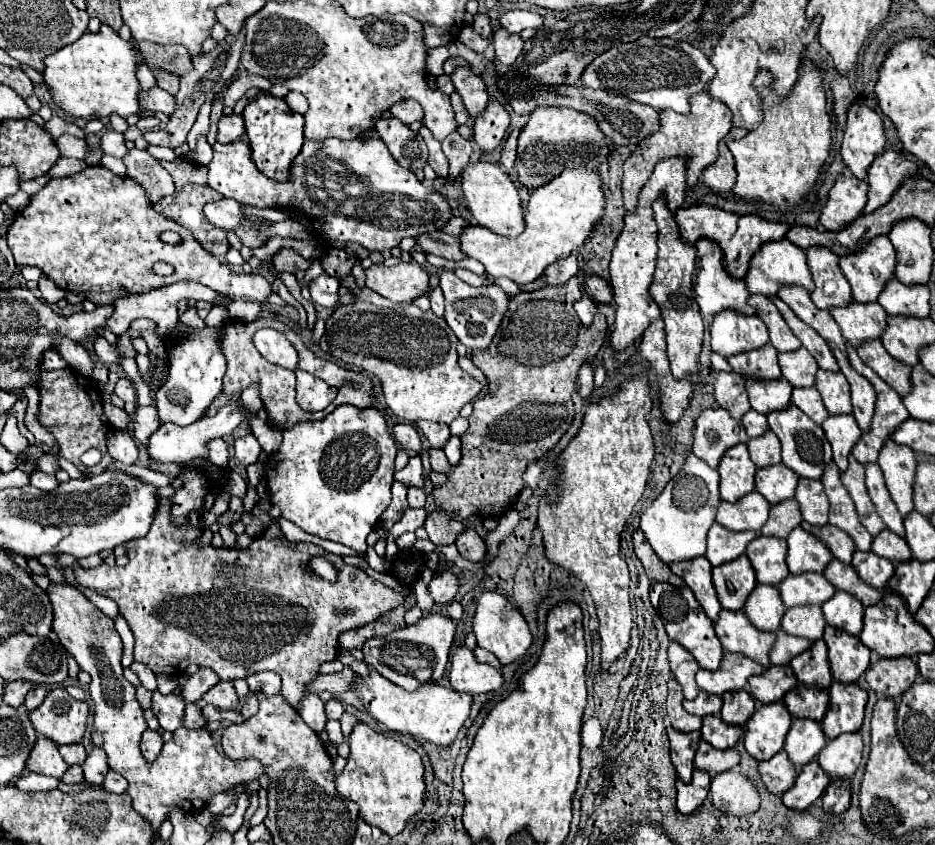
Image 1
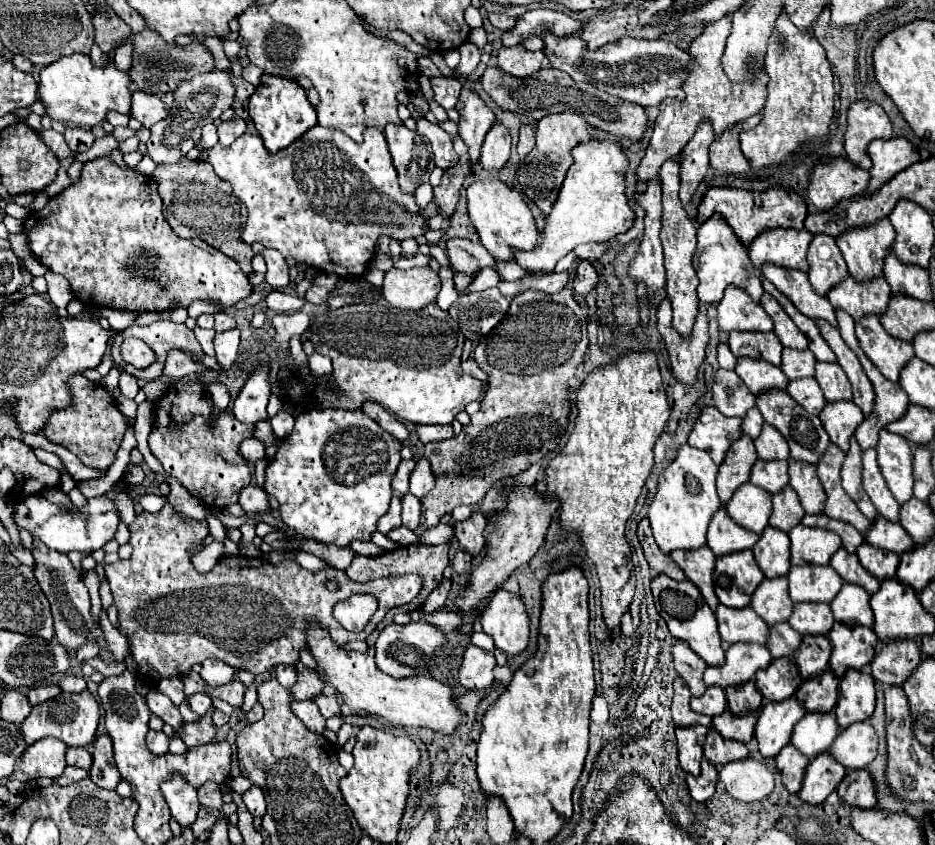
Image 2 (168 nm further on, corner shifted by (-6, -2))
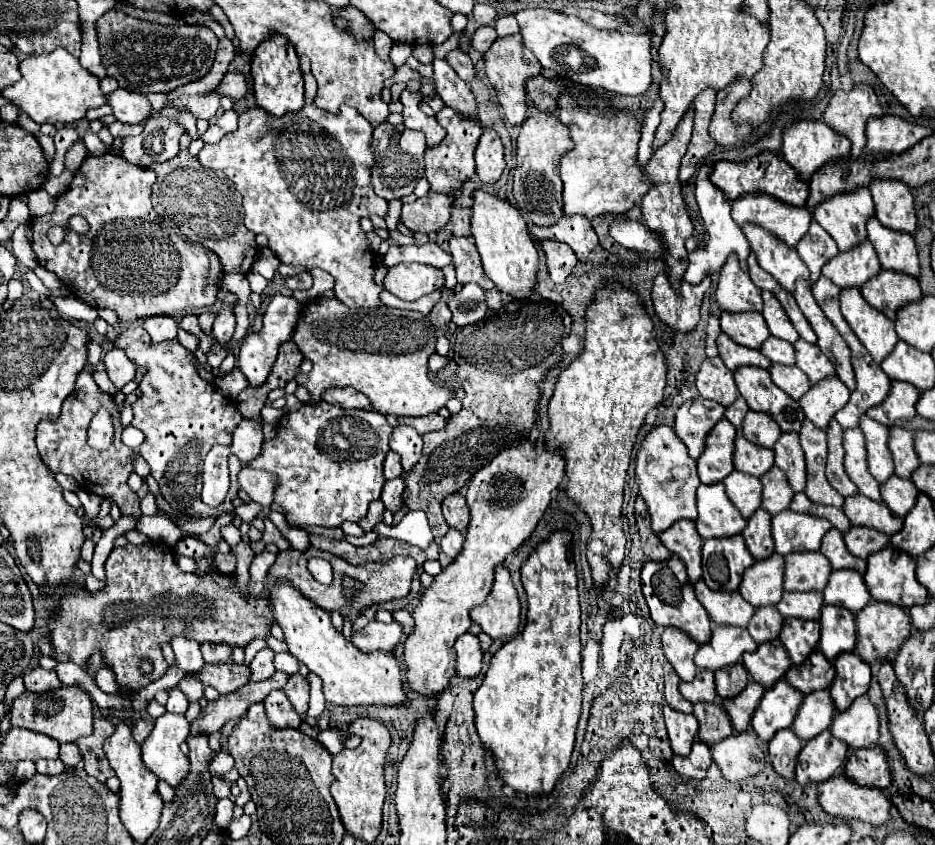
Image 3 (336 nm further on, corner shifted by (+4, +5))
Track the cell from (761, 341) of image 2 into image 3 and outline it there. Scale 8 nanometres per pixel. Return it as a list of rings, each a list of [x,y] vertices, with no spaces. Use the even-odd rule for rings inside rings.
[[[721,313],[721,329],[735,341],[751,349],[759,349],[771,335],[761,313]]]

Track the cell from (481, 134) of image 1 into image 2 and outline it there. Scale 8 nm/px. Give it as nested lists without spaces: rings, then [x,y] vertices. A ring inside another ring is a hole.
[[[493,124],[481,146],[481,166],[485,170],[499,170],[511,154],[511,132],[503,124]]]

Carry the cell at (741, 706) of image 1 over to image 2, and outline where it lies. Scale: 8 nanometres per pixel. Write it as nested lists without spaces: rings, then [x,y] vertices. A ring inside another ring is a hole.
[[[741,684],[739,688],[727,688],[727,704],[729,710],[737,716],[741,714],[749,714],[749,712],[757,712],[763,704],[763,696],[761,692],[755,688],[755,684]]]

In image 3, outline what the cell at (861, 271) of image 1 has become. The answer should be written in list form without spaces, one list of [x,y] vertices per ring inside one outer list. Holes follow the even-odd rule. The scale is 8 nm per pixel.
[[[859,187],[819,203],[813,209],[813,219],[827,229],[827,233],[839,245],[839,251],[849,251],[857,243],[865,241],[865,225],[873,213],[871,191],[867,187]]]

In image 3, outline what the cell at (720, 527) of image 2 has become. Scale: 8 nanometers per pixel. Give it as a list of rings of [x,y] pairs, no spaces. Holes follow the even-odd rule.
[[[715,483],[715,485],[699,485],[697,489],[697,531],[703,539],[711,537],[731,537],[739,535],[747,521],[741,517],[739,509],[731,505],[725,485]]]

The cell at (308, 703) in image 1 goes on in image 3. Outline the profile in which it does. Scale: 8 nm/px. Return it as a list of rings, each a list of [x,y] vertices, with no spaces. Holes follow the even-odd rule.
[[[271,691],[265,699],[265,713],[269,719],[269,725],[273,729],[297,729],[301,725],[301,719],[297,715],[297,711],[293,709],[291,701],[285,697],[283,691]]]

